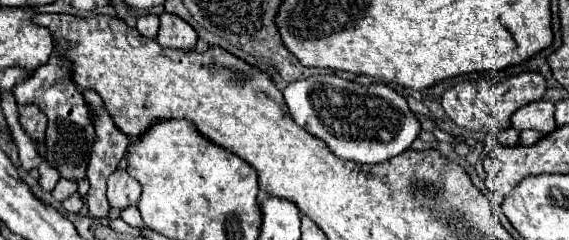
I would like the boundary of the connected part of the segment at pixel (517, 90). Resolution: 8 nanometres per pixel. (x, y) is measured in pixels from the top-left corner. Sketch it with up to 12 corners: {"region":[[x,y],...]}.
{"region":[[545,78],[461,82],[441,104],[457,126],[495,134],[529,102]]}

